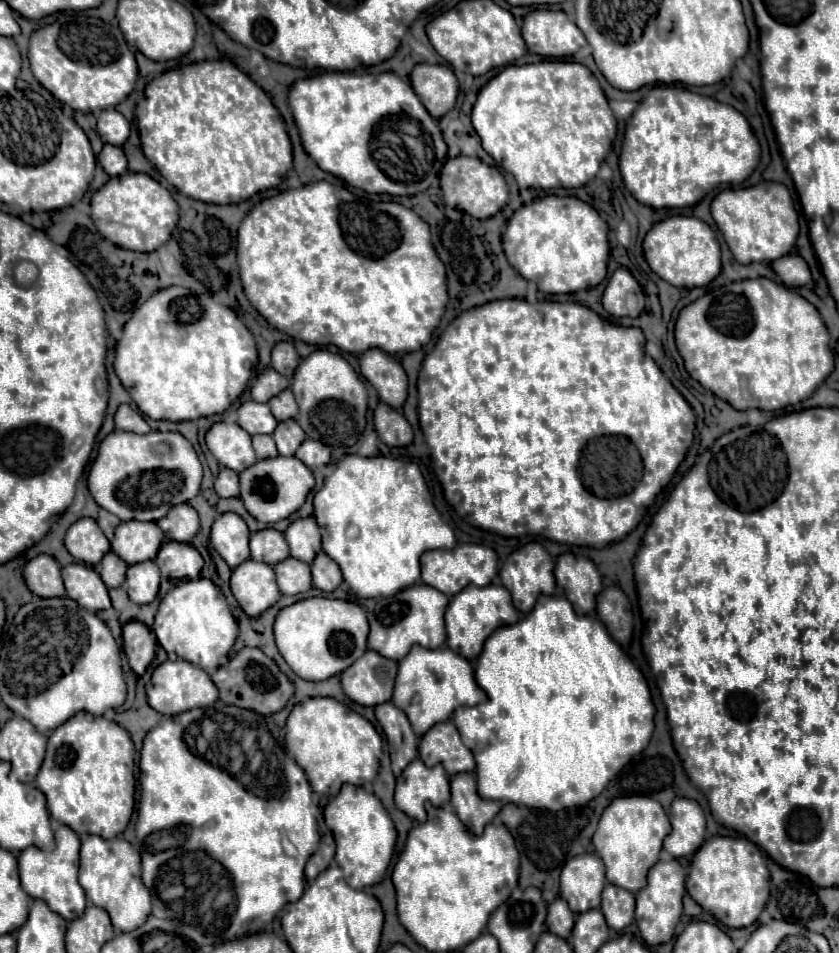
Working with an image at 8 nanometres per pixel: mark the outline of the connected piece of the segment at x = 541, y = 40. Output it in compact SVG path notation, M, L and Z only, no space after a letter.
M533 9L525 15L521 35L531 53L549 59L569 57L585 45L585 35L565 11Z

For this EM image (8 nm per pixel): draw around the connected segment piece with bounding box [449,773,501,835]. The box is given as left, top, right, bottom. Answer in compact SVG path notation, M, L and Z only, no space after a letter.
M457 773L451 777L451 807L473 835L481 835L485 825L499 813L497 801L485 801L477 795L475 773Z

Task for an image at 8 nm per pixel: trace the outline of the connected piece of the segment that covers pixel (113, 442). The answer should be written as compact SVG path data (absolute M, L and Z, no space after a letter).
M111 431L97 449L97 457L87 475L87 489L99 507L111 511L121 521L159 521L171 507L191 501L201 487L203 467L193 445L175 431L149 431L137 435L131 431Z

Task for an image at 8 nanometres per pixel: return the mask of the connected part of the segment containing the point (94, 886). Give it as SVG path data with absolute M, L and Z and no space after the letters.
M87 835L81 843L81 869L79 883L85 889L87 899L105 911L109 911L115 931L129 933L151 915L151 895L141 883L141 859L135 847L125 839L101 839Z

